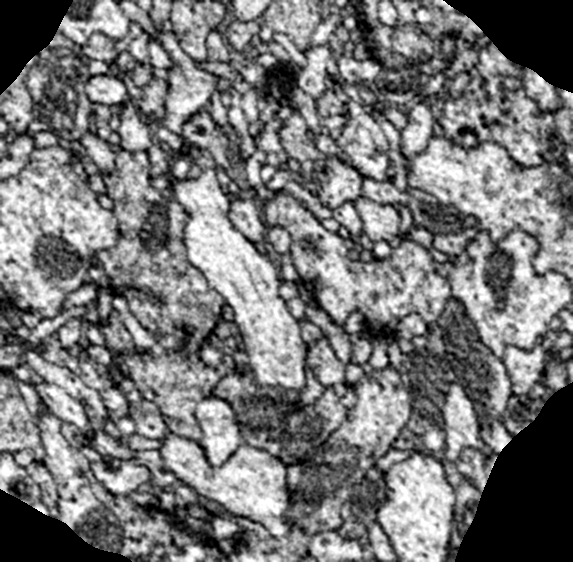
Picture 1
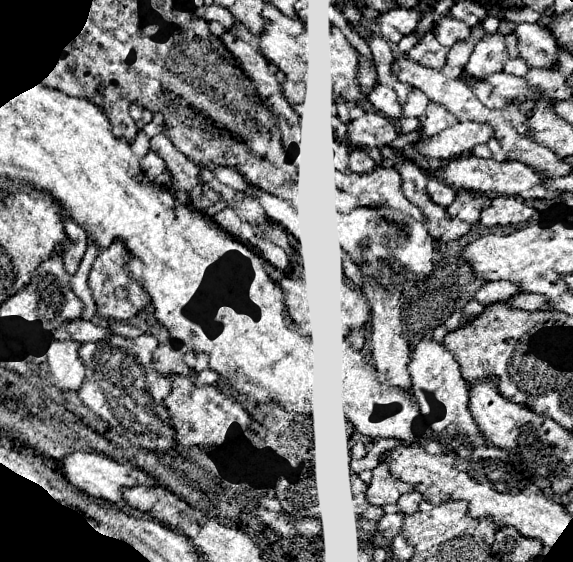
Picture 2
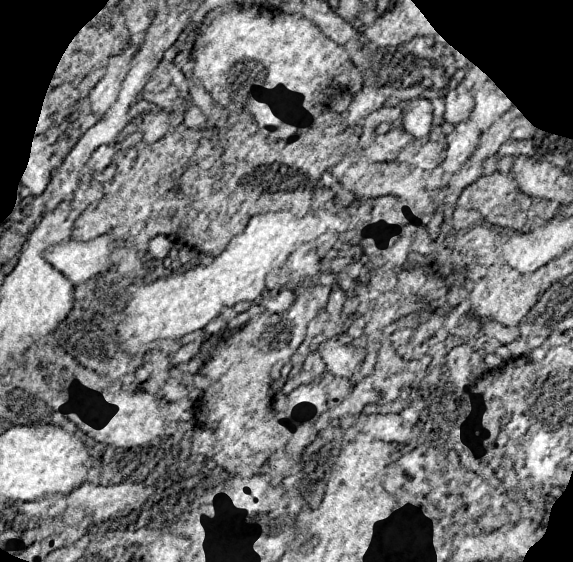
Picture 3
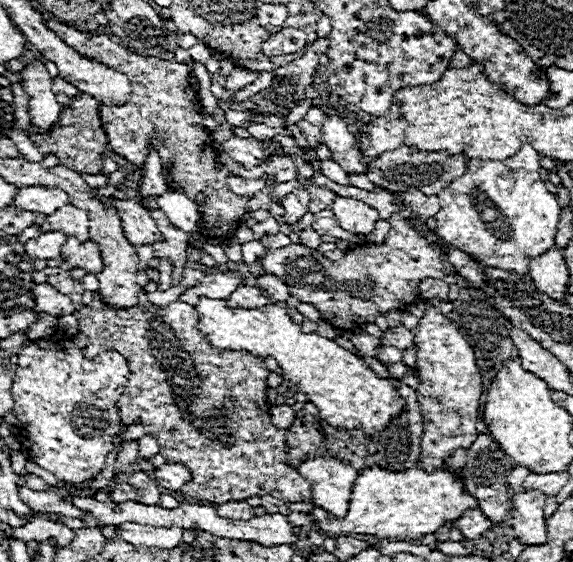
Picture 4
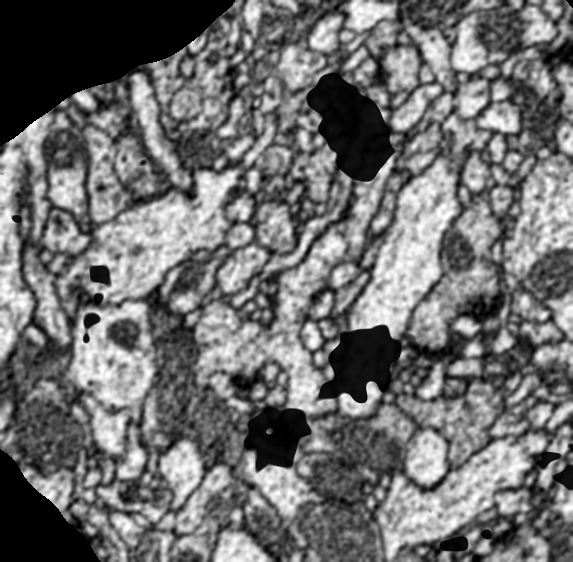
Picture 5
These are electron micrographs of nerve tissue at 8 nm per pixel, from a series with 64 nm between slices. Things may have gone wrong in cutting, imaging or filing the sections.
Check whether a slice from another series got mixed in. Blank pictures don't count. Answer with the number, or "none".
2

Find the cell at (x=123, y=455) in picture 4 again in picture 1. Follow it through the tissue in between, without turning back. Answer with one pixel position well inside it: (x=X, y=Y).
(x=85, y=295)

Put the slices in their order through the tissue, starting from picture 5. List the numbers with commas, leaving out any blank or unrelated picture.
5, 1, 3, 4

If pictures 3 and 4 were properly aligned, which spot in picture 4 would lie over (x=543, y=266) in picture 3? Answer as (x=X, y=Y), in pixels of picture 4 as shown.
(x=117, y=68)

